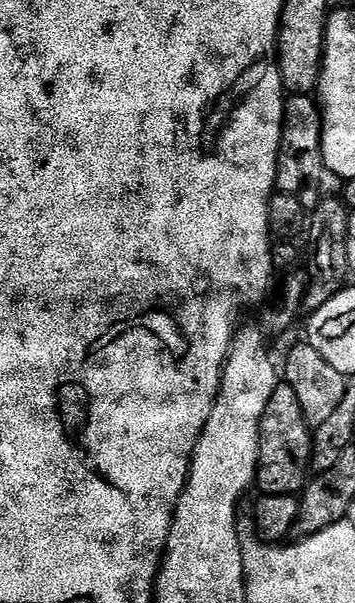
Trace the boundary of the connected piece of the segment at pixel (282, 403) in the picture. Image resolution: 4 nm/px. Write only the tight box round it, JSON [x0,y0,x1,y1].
[255,381,313,495]

